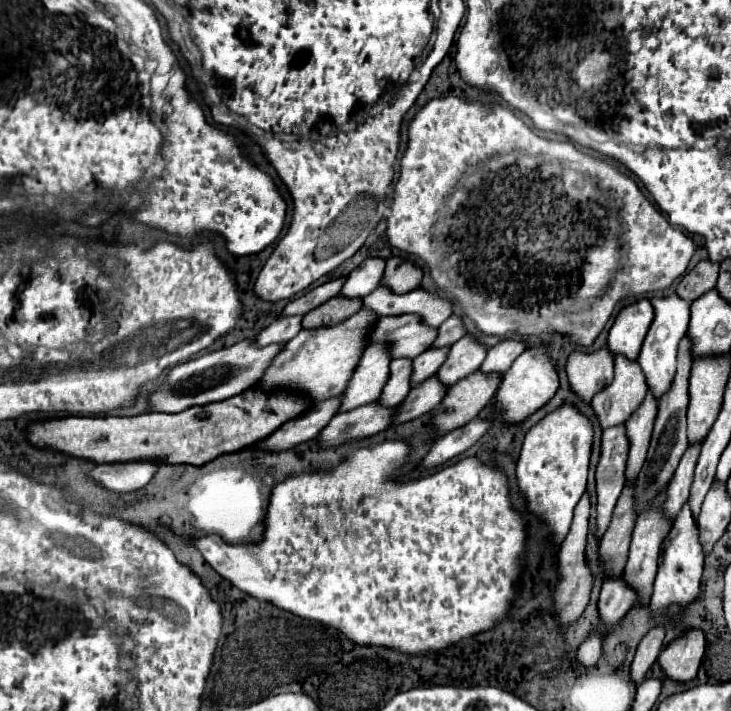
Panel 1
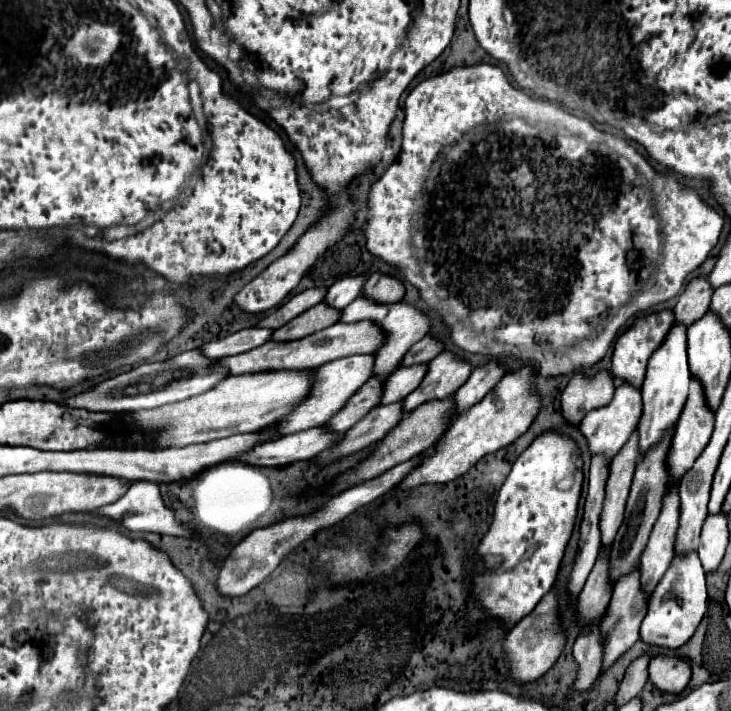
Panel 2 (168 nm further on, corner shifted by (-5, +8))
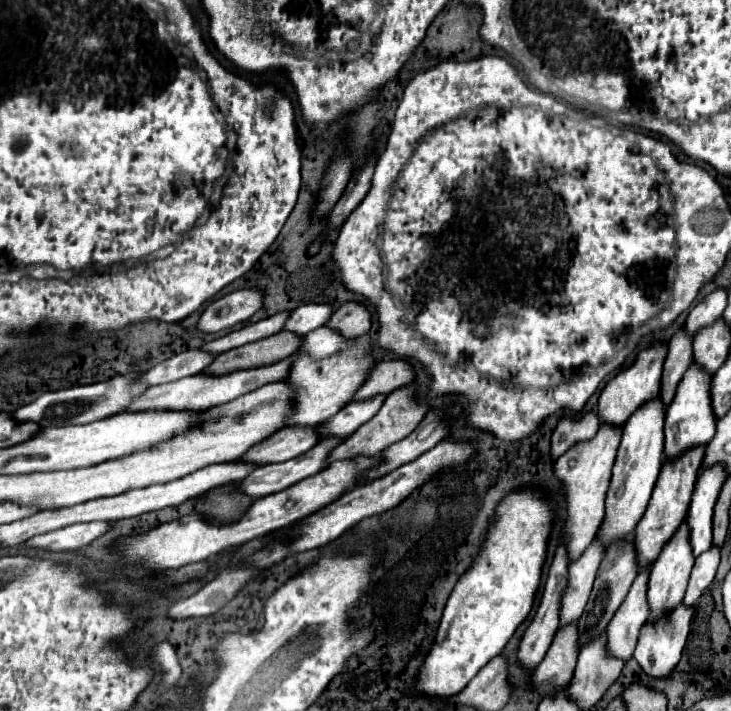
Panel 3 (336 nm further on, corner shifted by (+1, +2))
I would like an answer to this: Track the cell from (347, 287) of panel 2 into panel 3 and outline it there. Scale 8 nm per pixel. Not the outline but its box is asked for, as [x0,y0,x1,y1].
[285,304,333,336]

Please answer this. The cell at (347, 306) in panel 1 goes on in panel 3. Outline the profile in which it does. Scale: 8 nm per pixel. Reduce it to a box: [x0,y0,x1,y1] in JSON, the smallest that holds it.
[205,330,303,374]

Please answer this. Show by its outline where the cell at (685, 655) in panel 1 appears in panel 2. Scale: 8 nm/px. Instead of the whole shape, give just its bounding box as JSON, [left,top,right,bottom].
[649,656,691,694]

